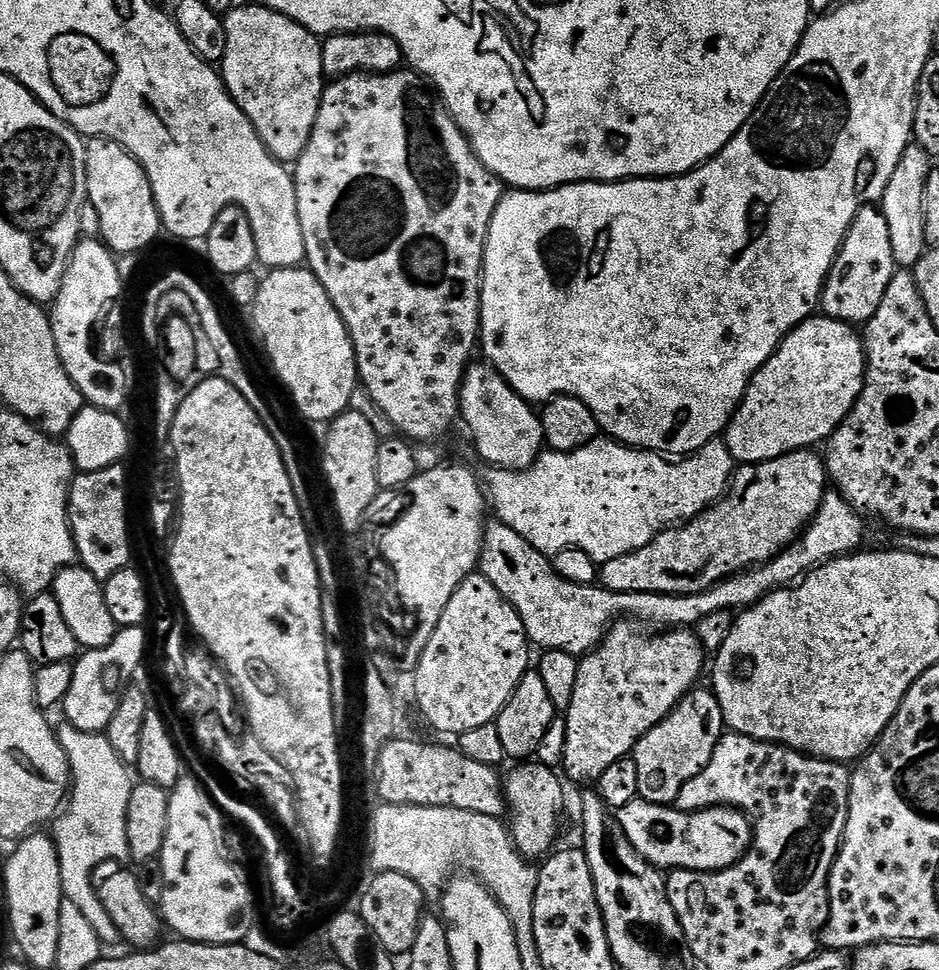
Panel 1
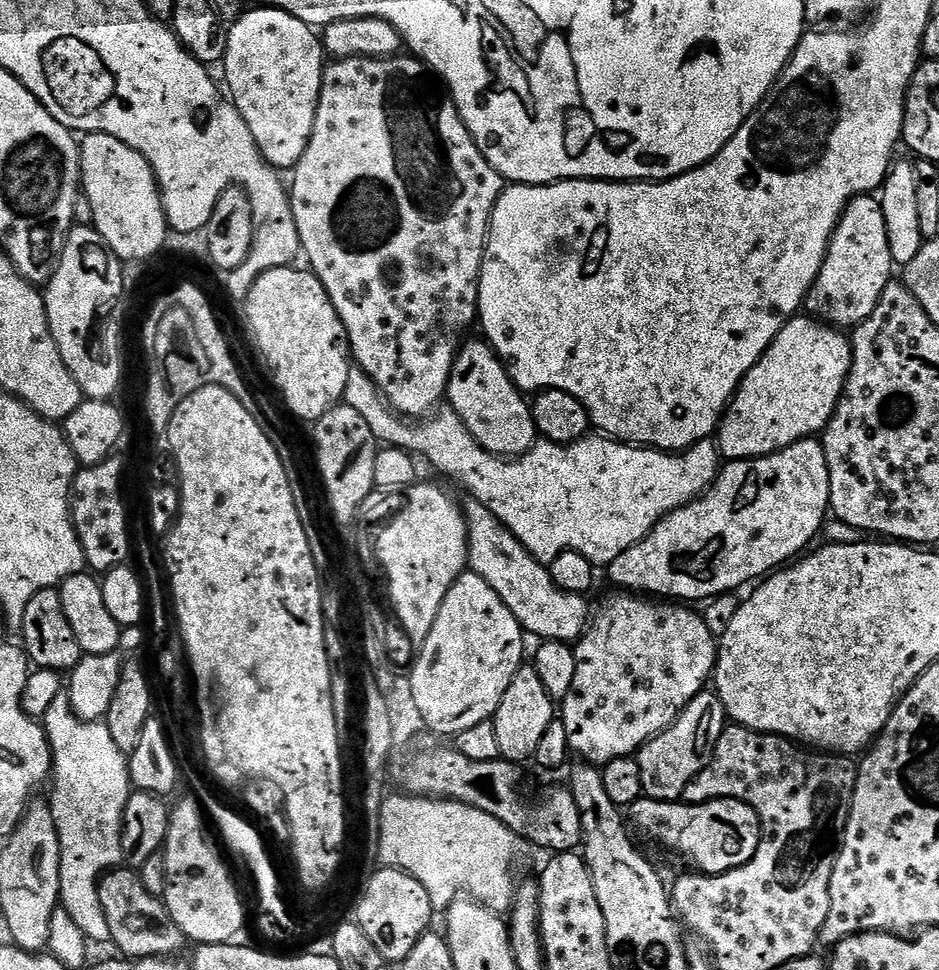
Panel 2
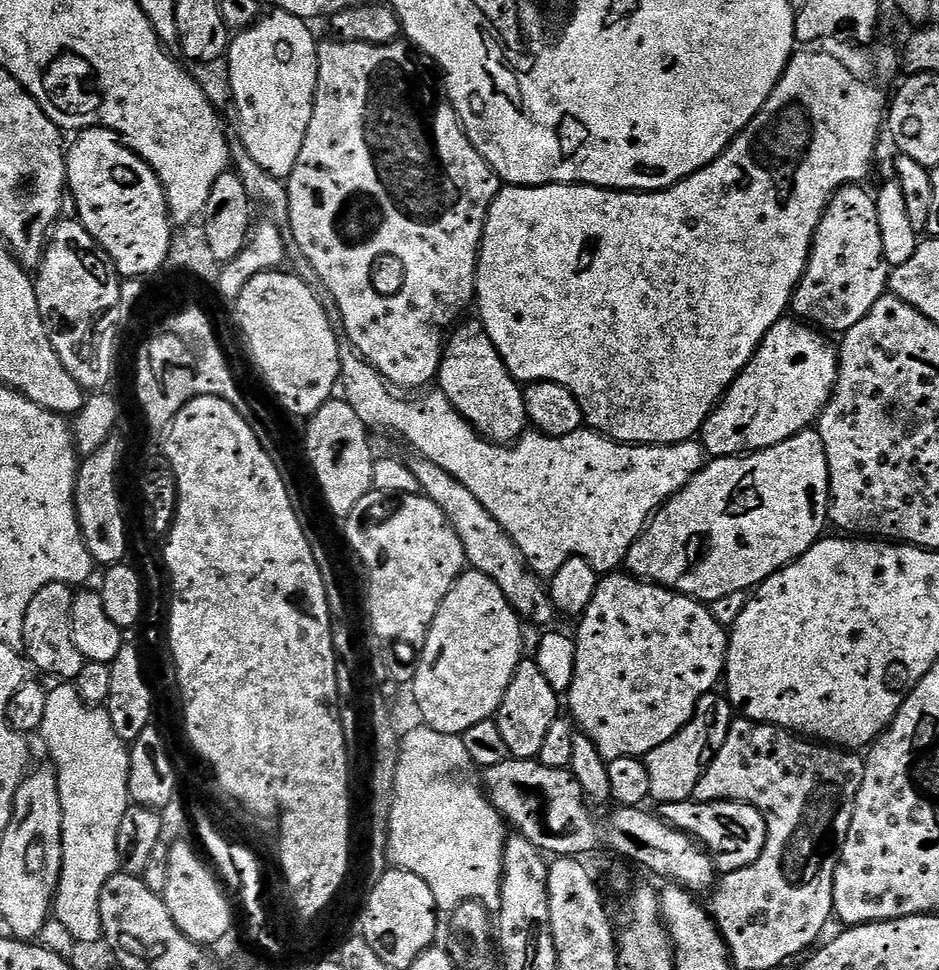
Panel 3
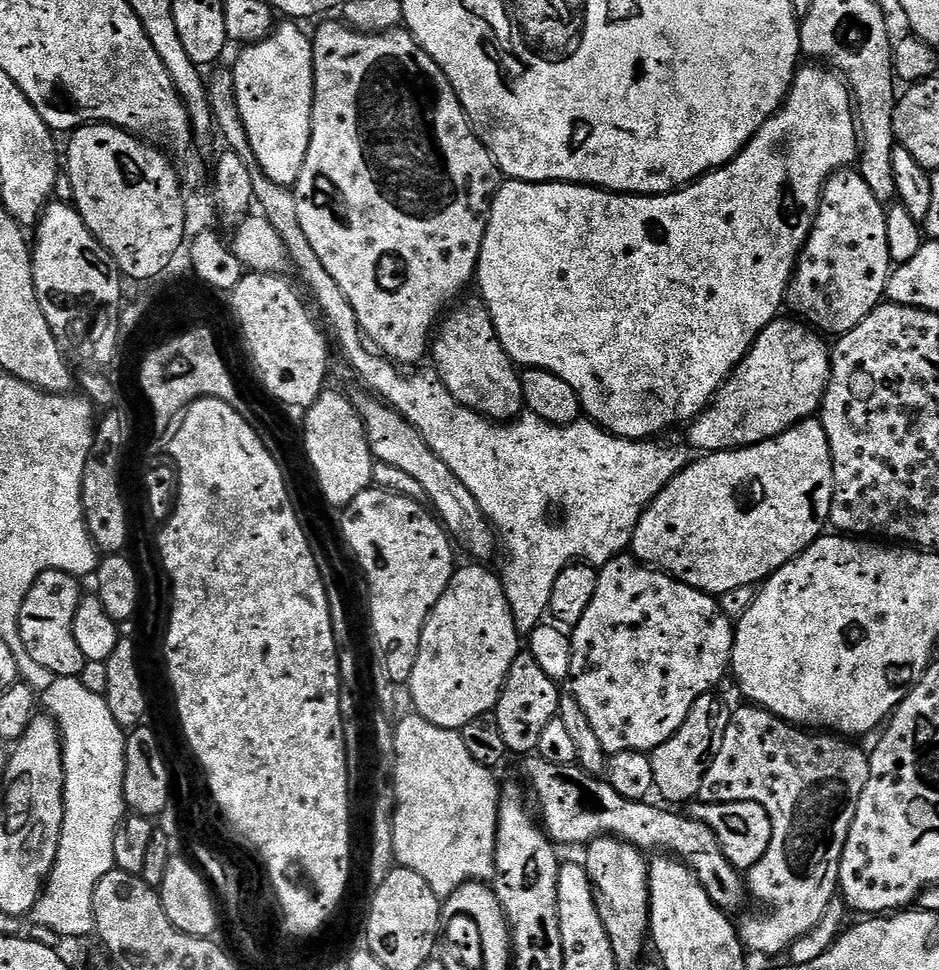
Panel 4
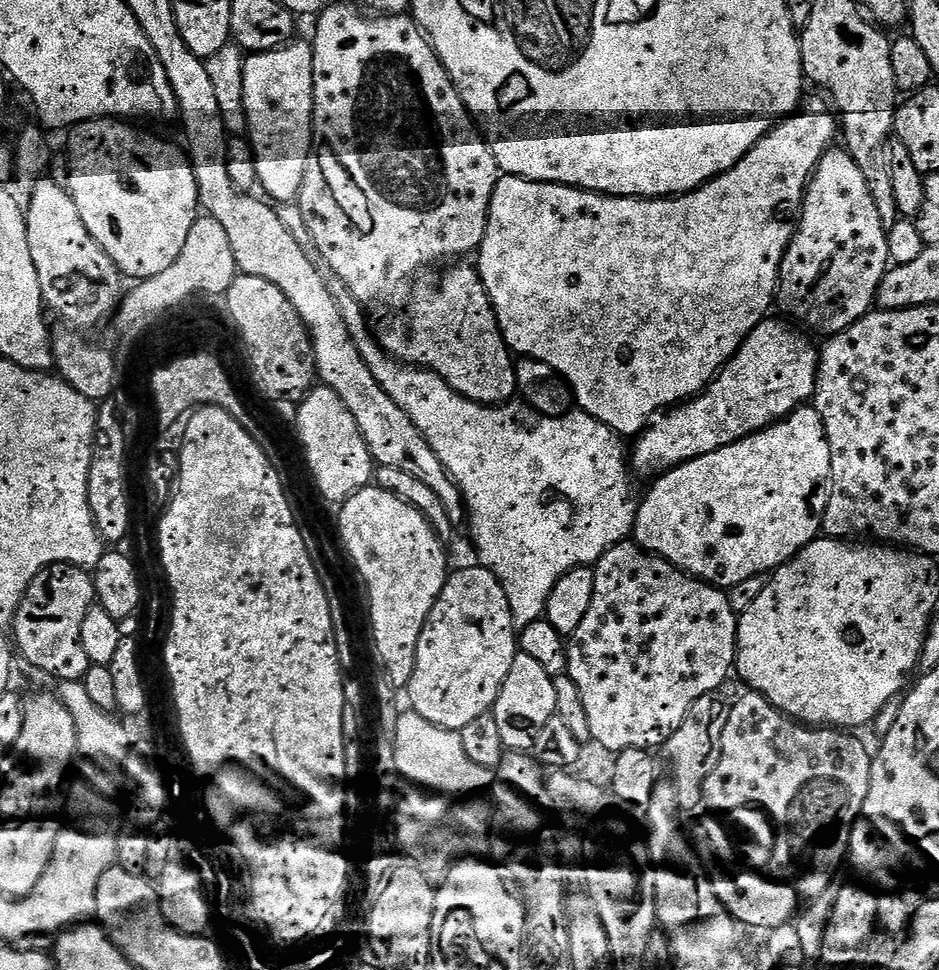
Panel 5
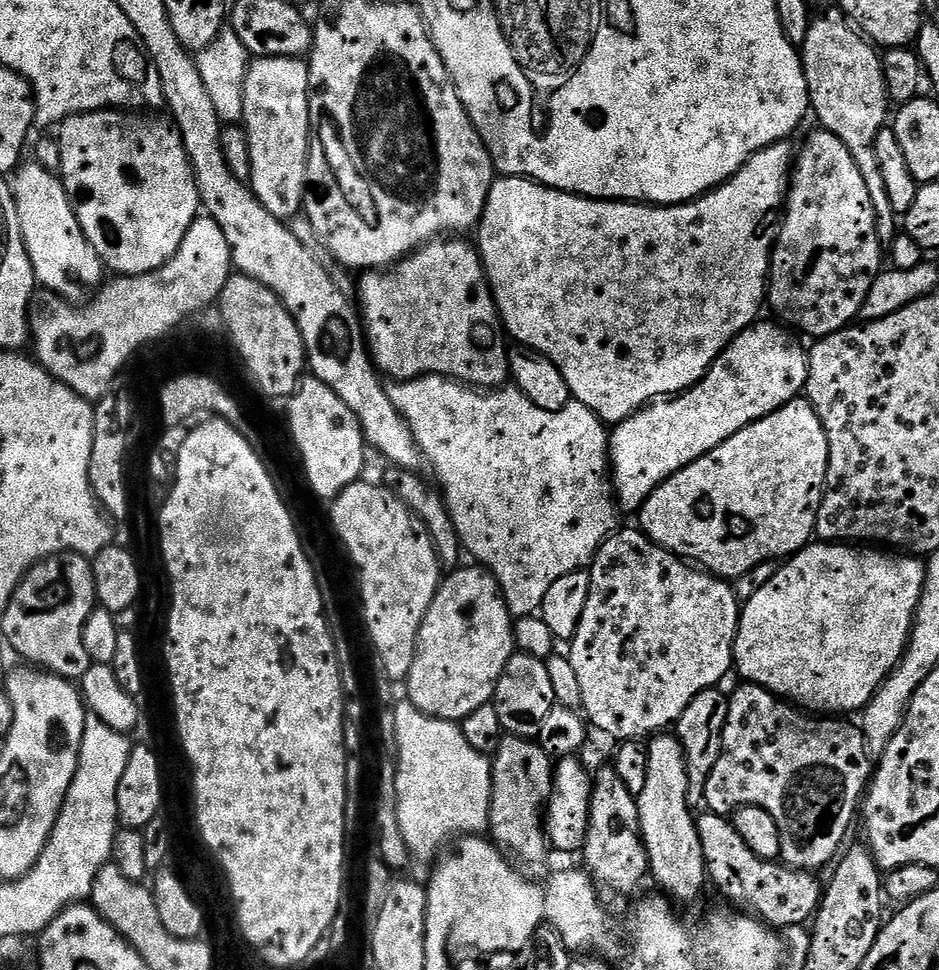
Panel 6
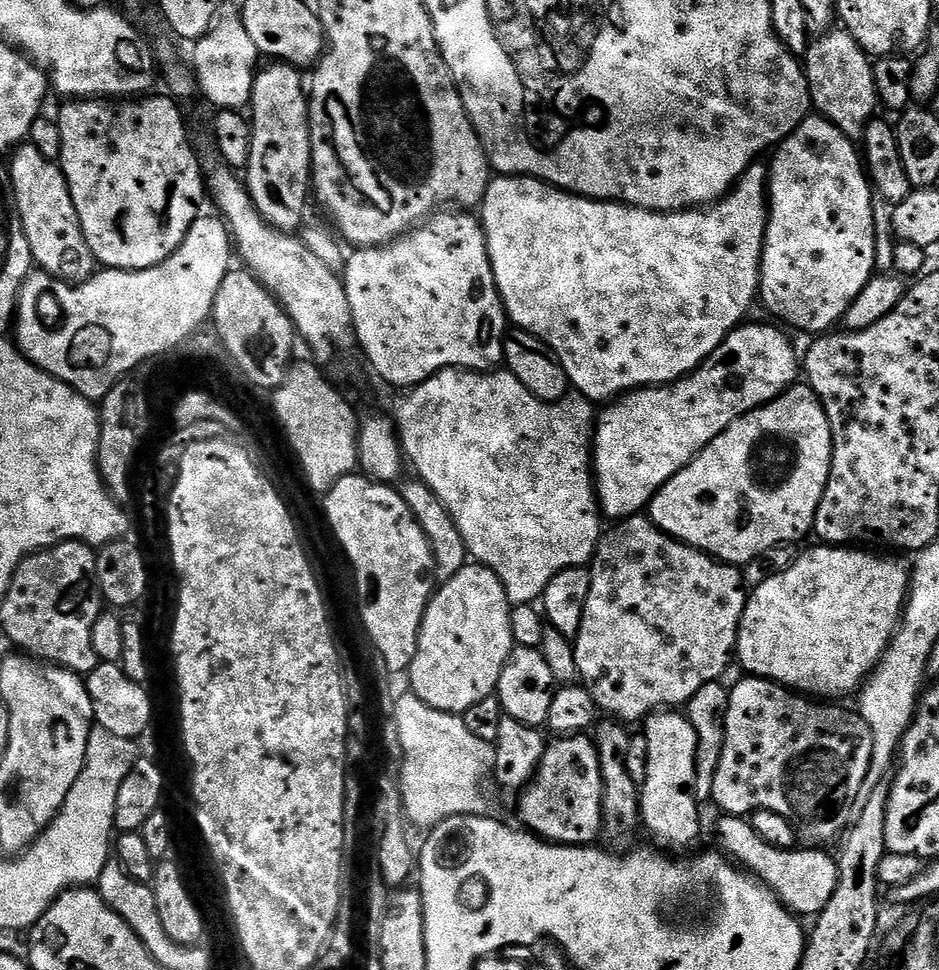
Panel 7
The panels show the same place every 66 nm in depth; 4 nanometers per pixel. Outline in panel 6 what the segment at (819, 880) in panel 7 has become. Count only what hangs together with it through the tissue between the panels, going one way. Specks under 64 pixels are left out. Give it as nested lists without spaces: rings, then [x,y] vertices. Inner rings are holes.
[[[705,811],[703,813],[704,817],[701,815],[696,822],[696,829],[698,830],[698,834],[702,838],[702,850],[704,851],[704,863],[706,865],[706,876],[709,881],[712,880],[716,883],[716,888],[721,892],[722,895],[725,896],[728,900],[733,900],[733,905],[739,906],[745,913],[751,914],[761,920],[764,921],[765,924],[768,925],[769,928],[773,930],[785,930],[784,928],[792,928],[795,924],[804,924],[807,925],[809,921],[813,919],[816,915],[816,911],[820,909],[820,901],[822,899],[822,884],[819,884],[818,881],[815,880],[813,873],[811,871],[805,870],[803,868],[790,868],[787,864],[783,862],[777,862],[776,860],[763,860],[746,844],[744,839],[742,838],[742,834],[738,832],[736,829],[735,823],[728,816],[719,816],[717,812],[709,812]]]

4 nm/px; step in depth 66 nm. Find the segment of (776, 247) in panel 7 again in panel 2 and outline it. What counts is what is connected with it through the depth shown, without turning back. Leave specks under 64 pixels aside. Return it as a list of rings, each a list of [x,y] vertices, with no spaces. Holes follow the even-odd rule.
[[[875,195],[856,196],[840,215],[840,221],[828,243],[822,270],[808,292],[807,315],[841,330],[861,324],[878,306],[882,290],[893,279],[890,238],[886,238],[886,218]]]

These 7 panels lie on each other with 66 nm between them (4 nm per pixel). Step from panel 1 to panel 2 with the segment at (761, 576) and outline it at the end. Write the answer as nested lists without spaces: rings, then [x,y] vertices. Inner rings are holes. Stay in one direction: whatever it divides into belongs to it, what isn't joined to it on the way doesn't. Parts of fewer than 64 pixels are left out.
[[[468,498],[463,501],[464,519],[468,522],[468,568],[490,585],[490,590],[506,602],[510,614],[518,618],[521,628],[529,637],[540,636],[541,641],[562,640],[575,642],[584,635],[590,623],[587,599],[563,592],[554,586],[551,571],[540,564],[514,538],[514,534],[482,502]]]

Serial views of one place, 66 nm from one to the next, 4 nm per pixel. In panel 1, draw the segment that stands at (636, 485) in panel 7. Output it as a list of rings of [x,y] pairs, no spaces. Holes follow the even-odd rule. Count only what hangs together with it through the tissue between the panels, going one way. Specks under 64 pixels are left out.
[[[813,314],[807,320],[803,320],[798,327],[790,330],[790,334],[786,334],[786,338],[778,346],[778,350],[771,358],[766,361],[758,370],[758,374],[754,374],[754,378],[750,382],[750,386],[746,390],[746,394],[742,398],[742,402],[738,406],[738,410],[732,416],[732,421],[728,423],[728,431],[726,433],[726,443],[733,461],[737,465],[741,464],[761,464],[767,460],[774,458],[782,458],[791,452],[802,452],[805,450],[815,449],[815,444],[823,445],[838,430],[838,426],[850,414],[850,410],[854,406],[854,402],[858,402],[858,398],[864,389],[864,342],[861,333],[857,331],[851,324],[843,324],[841,320],[835,320],[823,314]]]

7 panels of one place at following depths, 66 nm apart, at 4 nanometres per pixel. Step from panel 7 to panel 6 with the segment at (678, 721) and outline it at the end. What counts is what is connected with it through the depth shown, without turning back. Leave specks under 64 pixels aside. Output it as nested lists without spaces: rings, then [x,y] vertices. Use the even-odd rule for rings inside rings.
[[[657,734],[647,741],[650,766],[646,770],[646,786],[642,794],[636,797],[638,802],[638,818],[642,826],[642,838],[648,851],[651,879],[661,884],[663,891],[673,901],[681,900],[684,904],[692,904],[704,892],[706,885],[706,865],[702,838],[696,829],[697,817],[692,816],[693,805],[688,802],[688,762],[684,757],[684,747],[672,734]]]

